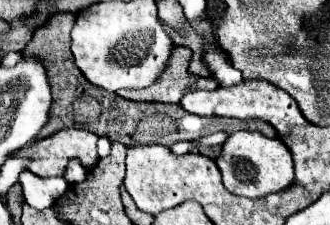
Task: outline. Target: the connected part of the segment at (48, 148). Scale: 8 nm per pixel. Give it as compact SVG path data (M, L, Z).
M62 129L42 141L32 143L26 149L20 149L16 155L32 157L28 165L30 171L38 177L62 177L66 169L66 161L72 157L80 157L84 167L92 169L98 157L96 153L98 135L86 129Z

